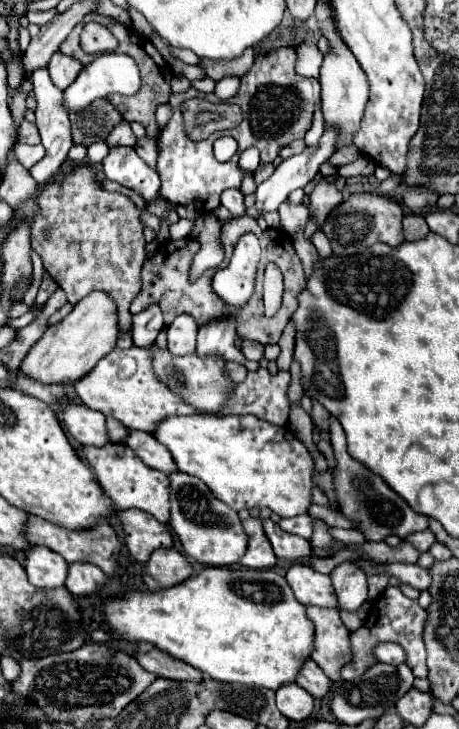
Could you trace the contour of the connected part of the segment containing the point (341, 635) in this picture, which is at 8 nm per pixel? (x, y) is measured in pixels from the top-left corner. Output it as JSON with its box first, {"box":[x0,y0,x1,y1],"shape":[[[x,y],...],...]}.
{"box":[305,606,351,682],"shape":[[[305,606],[307,618],[315,626],[315,644],[311,658],[319,664],[319,668],[337,682],[341,678],[341,666],[351,658],[349,648],[349,630],[343,626],[337,608],[319,608]]]}

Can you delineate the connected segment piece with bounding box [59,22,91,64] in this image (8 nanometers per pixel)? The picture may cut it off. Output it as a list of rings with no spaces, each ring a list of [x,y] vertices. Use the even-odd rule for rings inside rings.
[[[79,22],[79,24],[71,30],[71,34],[69,34],[67,40],[59,46],[59,50],[61,50],[63,54],[71,56],[71,58],[77,58],[77,60],[83,62],[83,64],[89,64],[89,62],[91,62],[91,56],[85,54],[85,52],[81,50],[81,46],[79,46],[79,34],[81,34],[81,28],[83,28],[83,22]]]

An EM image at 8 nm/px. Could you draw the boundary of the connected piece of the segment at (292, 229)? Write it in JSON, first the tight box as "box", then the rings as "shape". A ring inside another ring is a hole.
{"box":[279,202,309,234],"shape":[[[283,202],[279,206],[279,216],[281,216],[283,230],[287,230],[289,234],[295,234],[299,228],[305,228],[307,218],[309,218],[309,210],[305,204],[293,206],[289,202]]]}

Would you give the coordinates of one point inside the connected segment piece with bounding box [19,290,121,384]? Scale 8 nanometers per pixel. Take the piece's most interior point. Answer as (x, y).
(71, 348)

